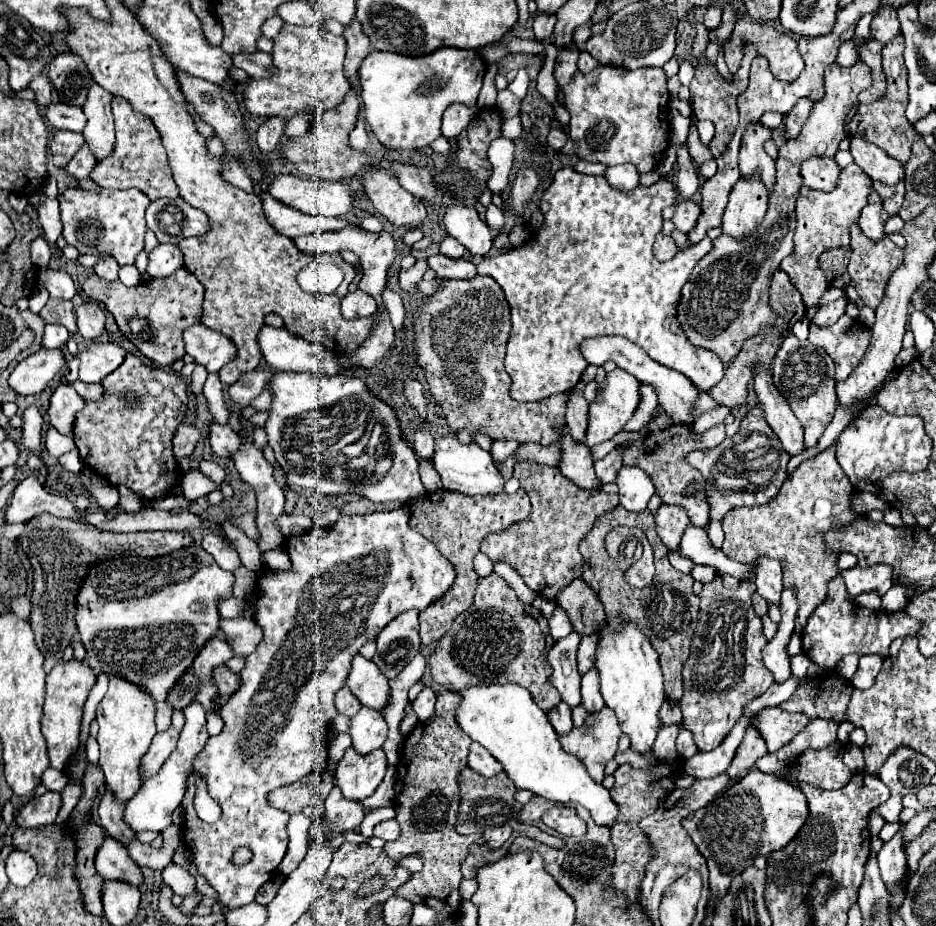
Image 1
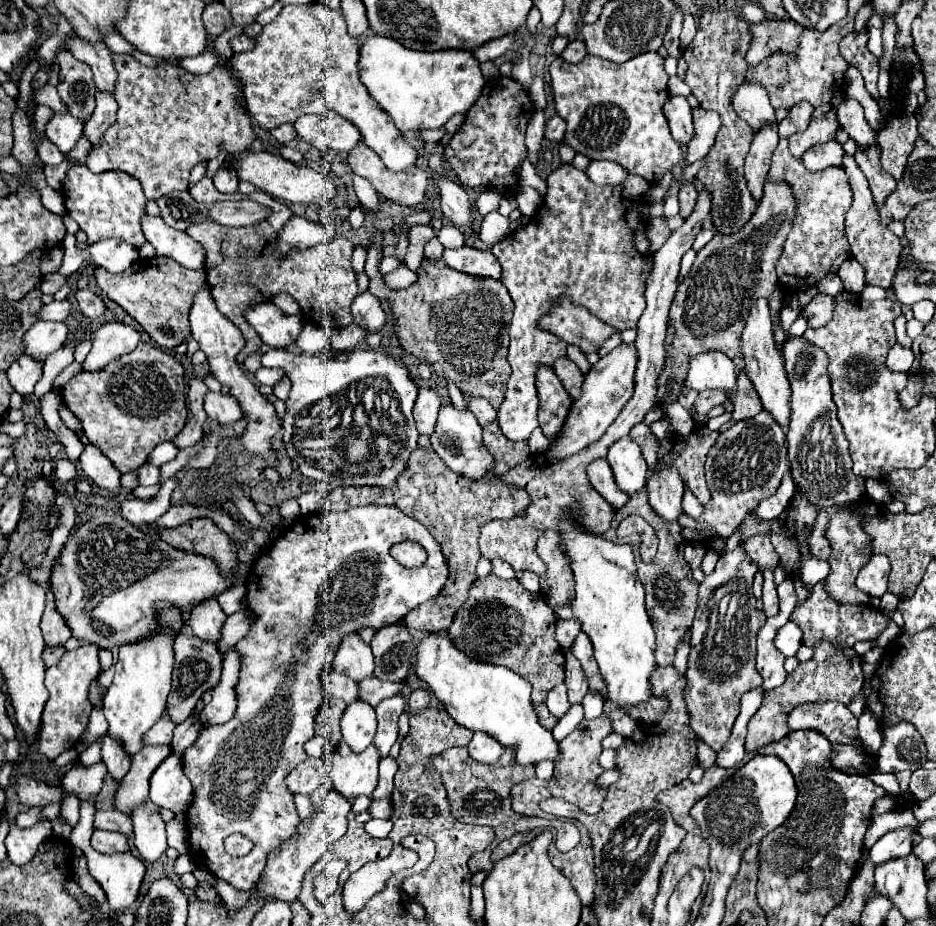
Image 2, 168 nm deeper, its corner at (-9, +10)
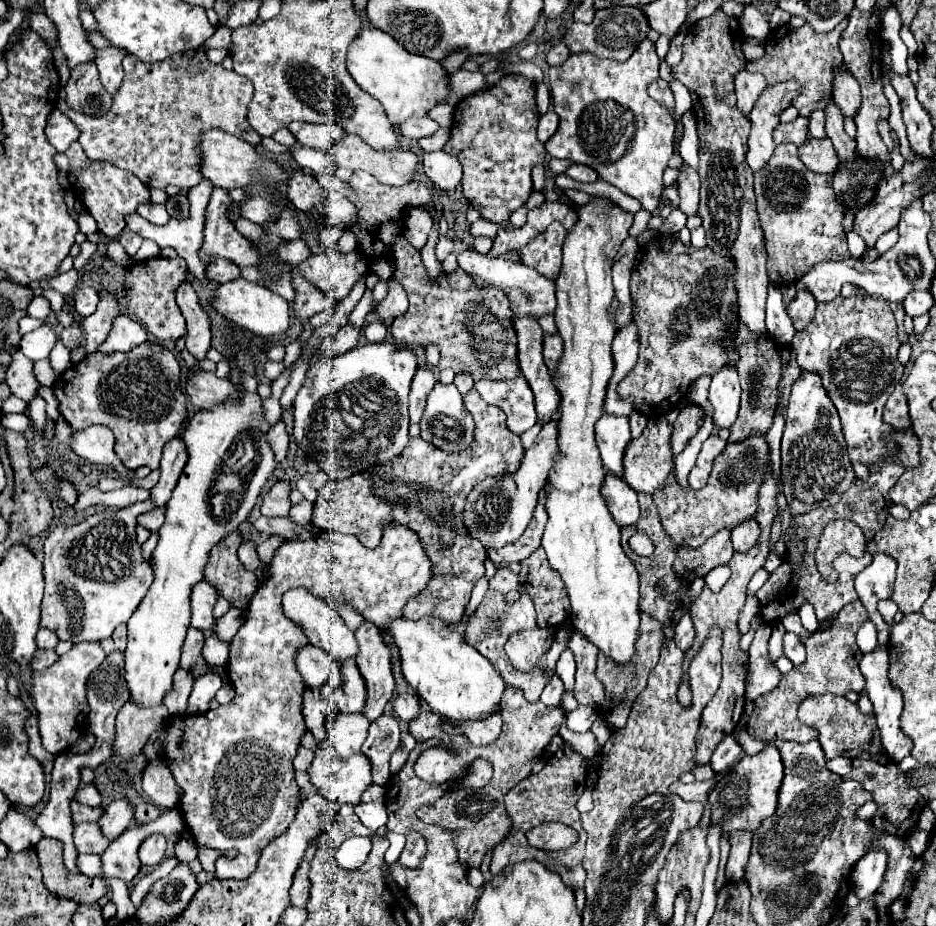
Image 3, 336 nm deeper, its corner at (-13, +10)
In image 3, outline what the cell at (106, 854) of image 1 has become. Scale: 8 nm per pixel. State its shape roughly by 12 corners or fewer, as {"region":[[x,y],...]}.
{"region":[[77,823],[77,853],[101,855],[109,847],[97,823]]}

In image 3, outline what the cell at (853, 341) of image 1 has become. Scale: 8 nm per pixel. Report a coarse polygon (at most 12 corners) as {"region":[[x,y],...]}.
{"region":[[881,297],[817,303],[793,337],[823,379],[851,461],[917,465],[917,437],[881,417],[903,375]]}

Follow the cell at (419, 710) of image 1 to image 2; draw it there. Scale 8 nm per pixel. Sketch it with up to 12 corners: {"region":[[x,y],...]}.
{"region":[[415,689],[407,701],[409,711],[429,707],[429,689]]}

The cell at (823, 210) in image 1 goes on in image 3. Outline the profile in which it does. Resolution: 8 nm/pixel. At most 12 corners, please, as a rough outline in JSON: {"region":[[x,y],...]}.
{"region":[[777,145],[755,173],[767,275],[849,259],[831,175]]}

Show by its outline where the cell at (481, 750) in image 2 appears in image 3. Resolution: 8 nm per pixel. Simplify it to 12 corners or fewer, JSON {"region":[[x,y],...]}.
{"region":[[493,713],[461,731],[473,745],[491,745],[501,735]]}

